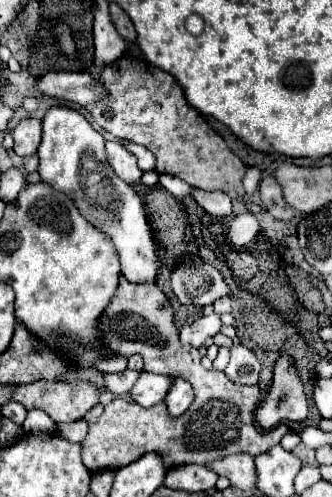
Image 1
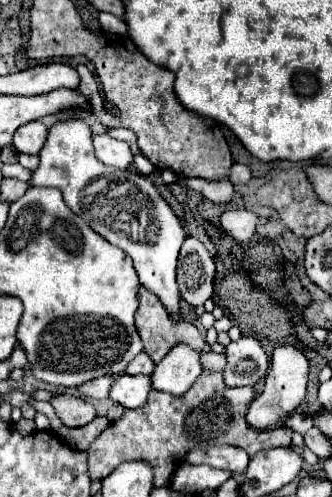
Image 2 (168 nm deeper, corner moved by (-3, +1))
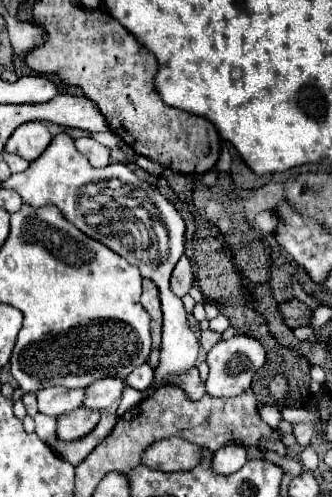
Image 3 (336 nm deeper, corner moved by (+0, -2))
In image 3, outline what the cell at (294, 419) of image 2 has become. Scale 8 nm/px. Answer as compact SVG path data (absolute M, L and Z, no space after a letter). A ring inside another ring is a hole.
M260 405L260 407L258 407L258 413L260 413L260 417L262 417L270 427L278 429L278 425L280 425L280 421L282 421L282 415L280 415L280 409L278 409L276 405Z

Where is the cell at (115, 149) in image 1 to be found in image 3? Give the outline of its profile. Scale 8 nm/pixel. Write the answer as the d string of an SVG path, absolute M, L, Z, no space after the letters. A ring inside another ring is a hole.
M92 137L76 139L76 147L78 147L78 151L82 151L82 155L88 157L92 167L106 167L110 163L110 149L100 145Z

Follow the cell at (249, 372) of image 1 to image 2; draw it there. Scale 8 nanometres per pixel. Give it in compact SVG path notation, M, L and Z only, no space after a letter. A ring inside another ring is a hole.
M241 336L237 342L229 342L225 346L223 354L227 358L227 364L223 368L223 378L225 378L225 386L229 386L229 388L255 386L255 382L261 380L267 374L269 356L267 356L265 348L261 346L261 342L255 336Z

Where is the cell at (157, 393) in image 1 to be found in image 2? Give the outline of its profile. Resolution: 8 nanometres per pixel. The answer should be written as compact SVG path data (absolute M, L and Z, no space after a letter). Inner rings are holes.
M121 374L117 380L111 384L109 398L125 408L139 408L147 400L151 386L149 386L149 376L129 376Z

